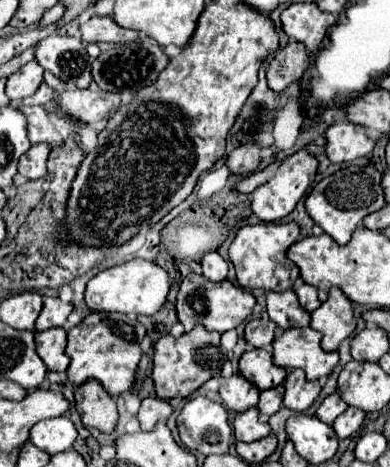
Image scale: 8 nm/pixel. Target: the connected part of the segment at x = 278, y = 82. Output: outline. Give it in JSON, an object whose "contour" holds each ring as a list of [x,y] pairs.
{"contour":[[[291,40],[267,66],[267,84],[271,90],[281,92],[291,82],[297,82],[309,66],[309,56],[303,44]]]}

